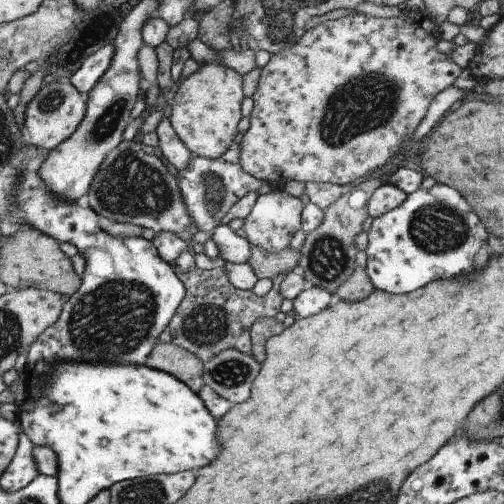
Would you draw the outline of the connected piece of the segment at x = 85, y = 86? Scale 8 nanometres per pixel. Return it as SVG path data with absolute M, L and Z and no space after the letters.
M115 44L103 46L99 52L95 52L84 61L81 69L72 76L71 83L84 95L88 95L110 70L115 58Z

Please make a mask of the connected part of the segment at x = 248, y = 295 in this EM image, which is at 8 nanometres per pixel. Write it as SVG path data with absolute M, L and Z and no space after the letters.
M177 263L172 266L178 271L179 278L187 288L187 297L183 300L168 329L174 344L189 350L203 362L209 362L213 356L231 348L253 356L251 328L259 320L275 318L275 315L281 312L284 299L281 296L281 282L288 274L283 274L274 280L275 286L266 297L257 297L250 291L237 288L229 278L227 268L220 267L210 271L195 268L191 272L181 272Z

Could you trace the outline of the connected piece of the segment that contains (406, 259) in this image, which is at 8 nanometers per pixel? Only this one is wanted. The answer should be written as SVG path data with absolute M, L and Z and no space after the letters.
M436 183L429 190L415 190L406 196L406 200L396 208L389 210L386 214L373 219L367 232L367 266L365 274L369 276L372 286L379 290L387 290L391 294L403 294L417 290L425 286L427 282L435 278L445 280L463 280L469 270L479 270L487 264L489 252L487 252L487 232L481 226L478 215L471 210L468 203L457 190Z

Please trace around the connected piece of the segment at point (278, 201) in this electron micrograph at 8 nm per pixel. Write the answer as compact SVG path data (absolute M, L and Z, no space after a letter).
M277 187L275 191L259 195L253 211L244 220L242 233L252 246L259 246L271 254L277 254L279 250L285 250L291 244L295 232L302 230L303 212L304 205L299 198Z

